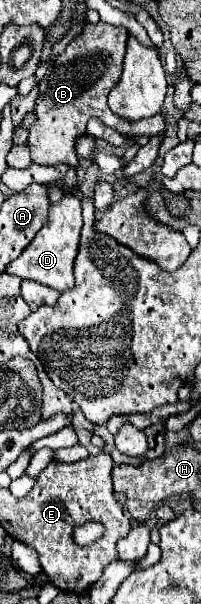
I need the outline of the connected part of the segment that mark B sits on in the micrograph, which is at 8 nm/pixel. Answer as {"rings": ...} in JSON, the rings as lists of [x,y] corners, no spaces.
{"rings":[[[104,21],[88,23],[82,35],[70,41],[64,53],[54,61],[54,69],[50,65],[48,73],[38,83],[40,95],[34,107],[36,123],[30,127],[30,137],[28,137],[28,147],[34,163],[38,165],[66,163],[70,167],[78,167],[76,141],[86,133],[86,123],[90,117],[98,117],[102,123],[116,129],[124,137],[138,137],[138,135],[150,137],[164,129],[164,119],[160,113],[150,119],[128,121],[118,117],[108,105],[108,95],[120,81],[126,35],[128,31],[124,27],[108,25]]]}

